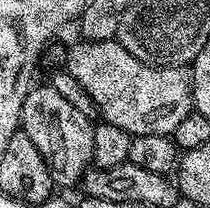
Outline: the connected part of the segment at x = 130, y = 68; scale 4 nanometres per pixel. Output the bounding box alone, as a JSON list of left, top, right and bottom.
[65,39,193,136]

